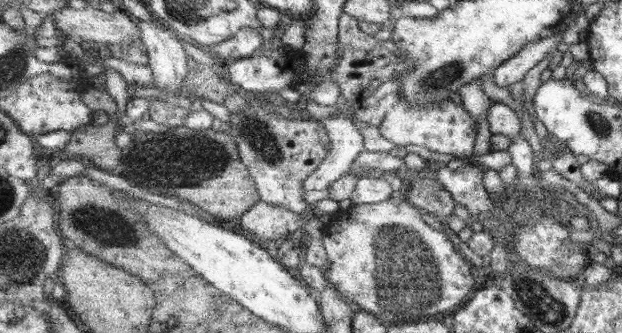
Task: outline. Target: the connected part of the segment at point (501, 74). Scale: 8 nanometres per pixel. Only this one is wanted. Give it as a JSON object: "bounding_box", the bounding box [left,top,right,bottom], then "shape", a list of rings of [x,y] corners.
{"bounding_box":[493,31,562,89],"shape":[[[554,31],[547,37],[539,37],[536,42],[529,42],[515,57],[493,71],[493,82],[505,89],[523,81],[528,72],[546,58],[548,52],[552,49],[556,51],[556,44],[560,40],[562,35]]]}

